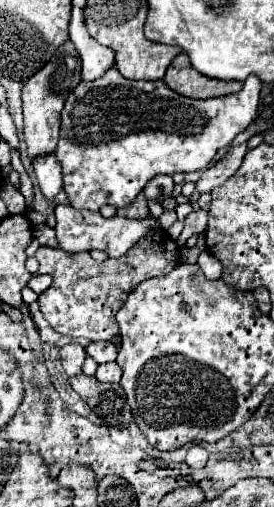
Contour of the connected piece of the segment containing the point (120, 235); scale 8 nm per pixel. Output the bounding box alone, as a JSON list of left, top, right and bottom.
[54,204,160,258]

